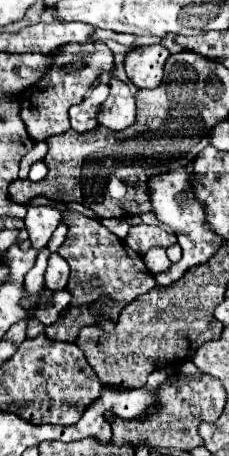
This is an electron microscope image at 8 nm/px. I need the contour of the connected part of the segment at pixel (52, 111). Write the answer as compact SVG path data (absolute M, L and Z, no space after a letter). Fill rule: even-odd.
M92 41L92 43L66 43L62 47L58 47L56 51L48 53L50 57L50 67L48 71L44 71L44 77L26 87L22 91L20 101L20 117L28 129L28 135L32 135L34 141L44 141L50 135L56 133L64 133L68 131L68 109L76 103L82 103L84 93L88 91L88 87L98 79L98 75L102 71L110 71L114 65L112 59L112 51L100 43L100 41Z

